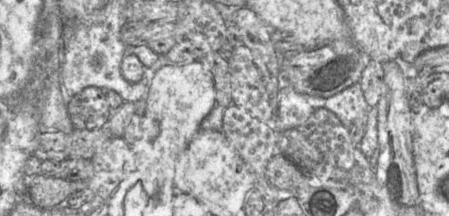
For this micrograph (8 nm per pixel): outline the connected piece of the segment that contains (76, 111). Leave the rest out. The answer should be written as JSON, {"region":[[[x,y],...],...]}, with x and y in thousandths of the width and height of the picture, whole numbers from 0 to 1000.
{"region":[[[200,398],[151,472],[158,569],[174,602],[234,597],[249,537],[236,421]]]}

